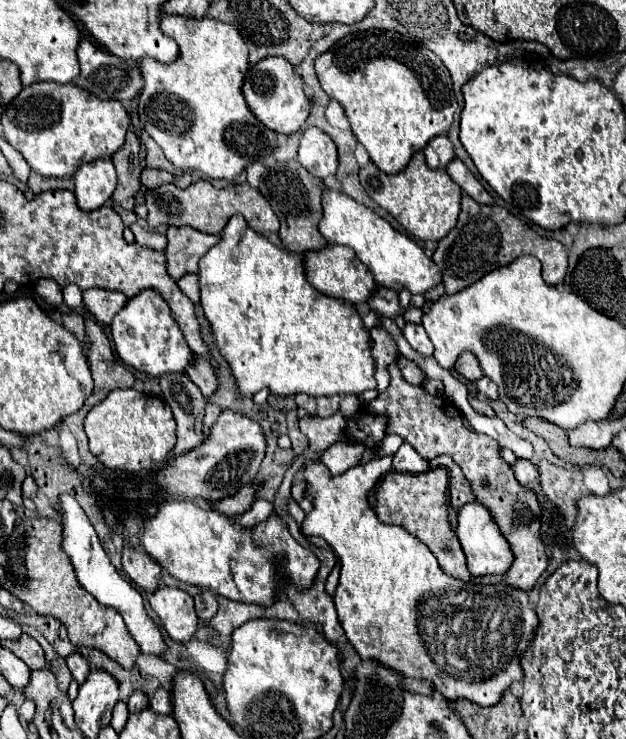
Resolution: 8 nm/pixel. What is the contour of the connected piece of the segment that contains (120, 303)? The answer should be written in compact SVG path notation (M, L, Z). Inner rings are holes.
M94 288L84 292L84 306L102 324L110 324L112 318L124 308L126 302L128 298L120 292L104 292L104 290L94 290Z

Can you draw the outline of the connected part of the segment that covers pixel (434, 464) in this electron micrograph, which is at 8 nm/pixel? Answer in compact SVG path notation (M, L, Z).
M438 456L434 460L430 460L430 468L438 468L444 466L450 472L450 484L448 484L448 498L450 498L450 506L452 508L460 508L468 502L474 500L472 490L468 480L464 478L460 466L450 458L450 456Z

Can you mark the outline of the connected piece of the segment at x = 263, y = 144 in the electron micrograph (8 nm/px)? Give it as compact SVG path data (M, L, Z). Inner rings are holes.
M160 16L160 30L174 38L180 54L172 64L160 64L158 60L140 60L140 74L144 80L142 94L138 96L138 116L150 138L162 148L166 158L182 172L200 170L210 178L234 180L248 164L266 162L276 148L276 134L264 128L244 104L240 84L248 70L248 48L232 24L216 22L212 18L184 18L184 16Z

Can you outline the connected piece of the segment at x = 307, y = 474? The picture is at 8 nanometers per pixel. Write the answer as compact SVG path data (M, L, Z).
M392 458L370 460L338 476L334 476L322 462L312 462L304 468L304 496L310 498L314 506L304 518L304 534L324 538L342 562L340 584L334 596L340 624L350 644L364 660L374 656L406 676L430 680L448 702L466 698L480 706L492 706L514 680L522 678L520 652L528 648L534 636L538 626L536 612L530 608L526 592L508 586L504 588L504 582L474 584L444 574L434 554L416 540L416 536L400 526L382 524L368 498L370 490L374 490L390 470Z

